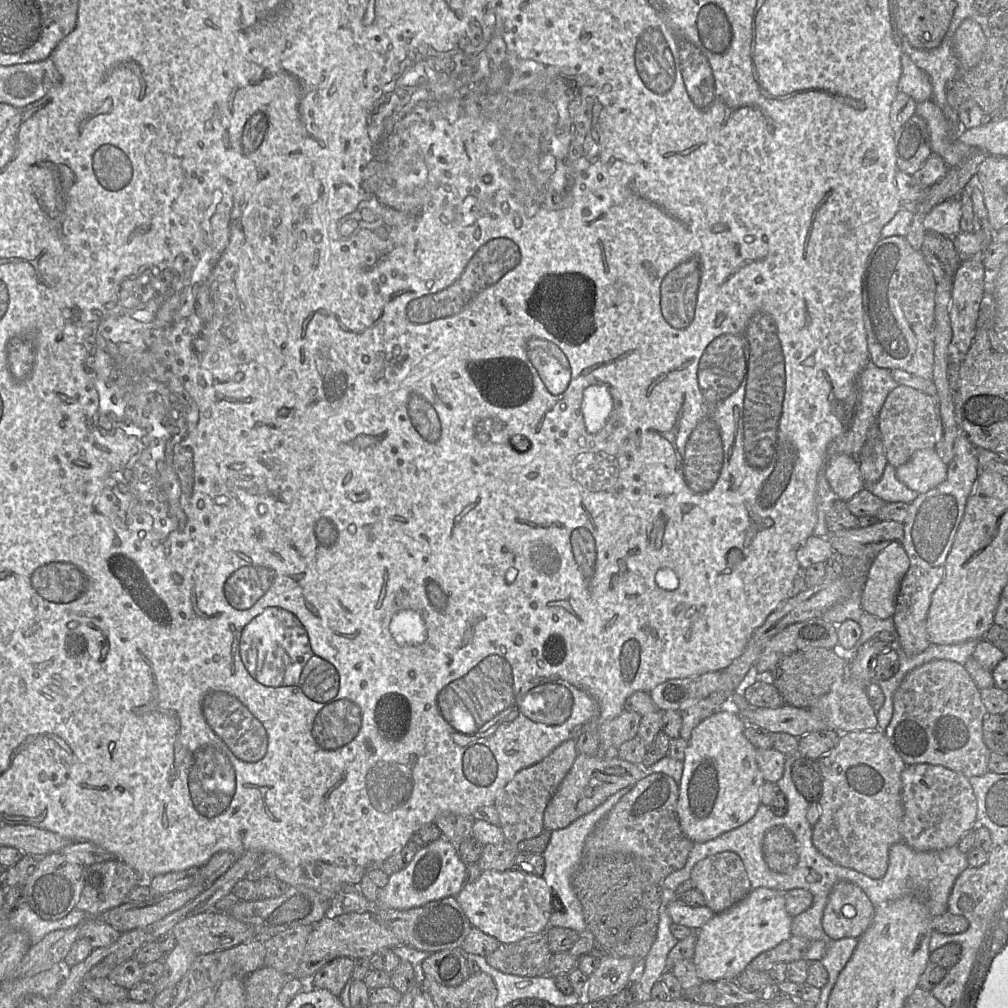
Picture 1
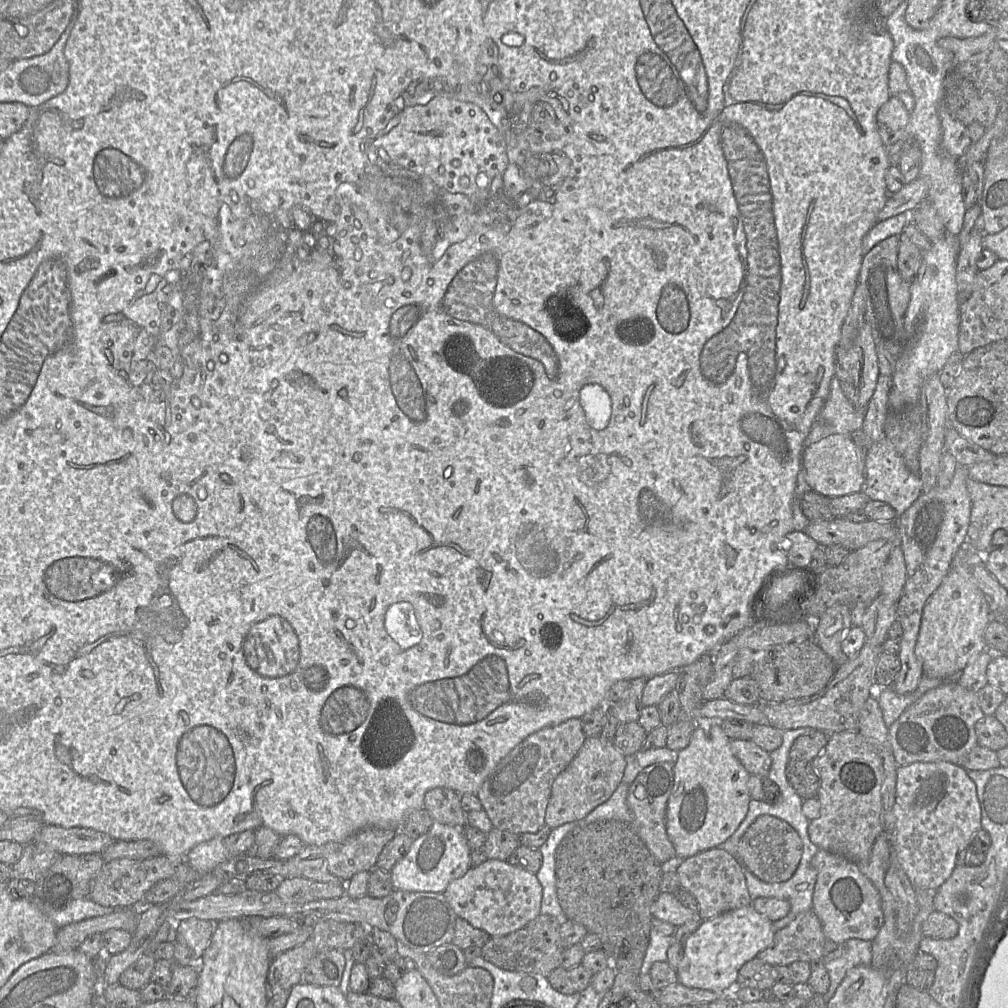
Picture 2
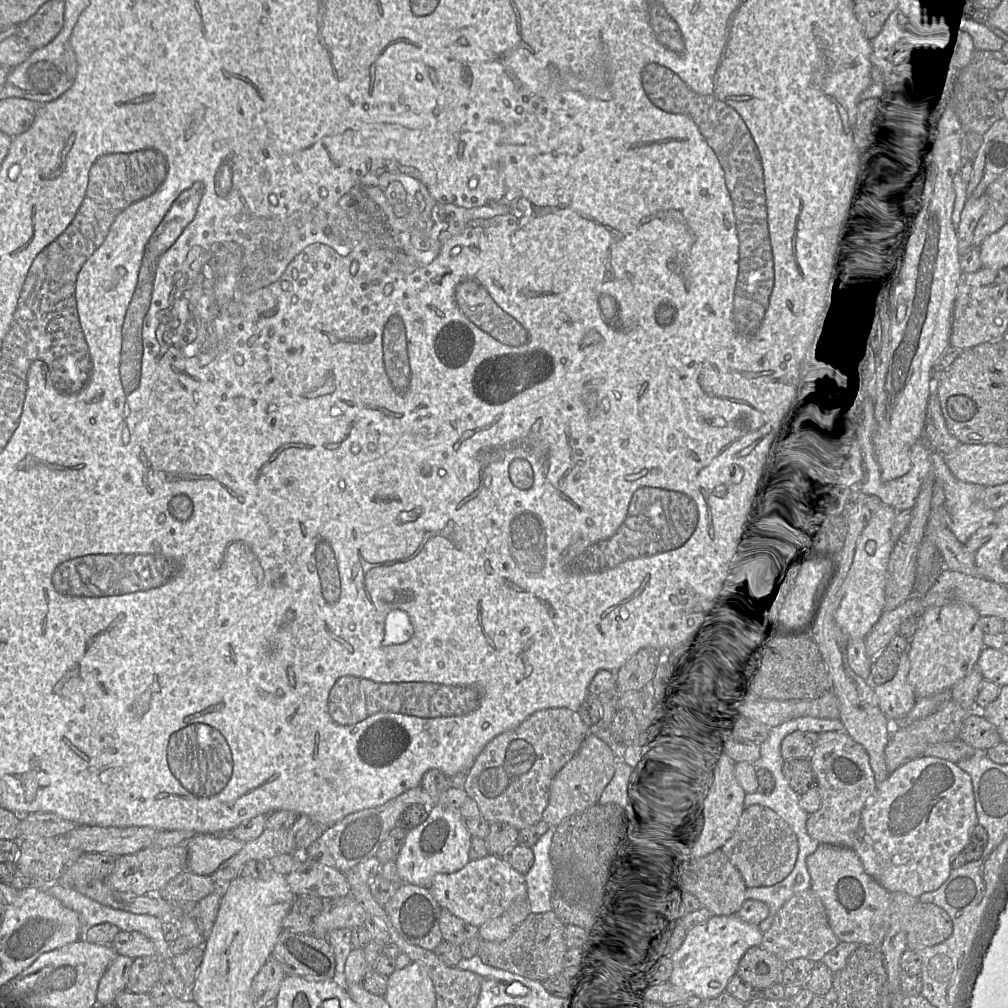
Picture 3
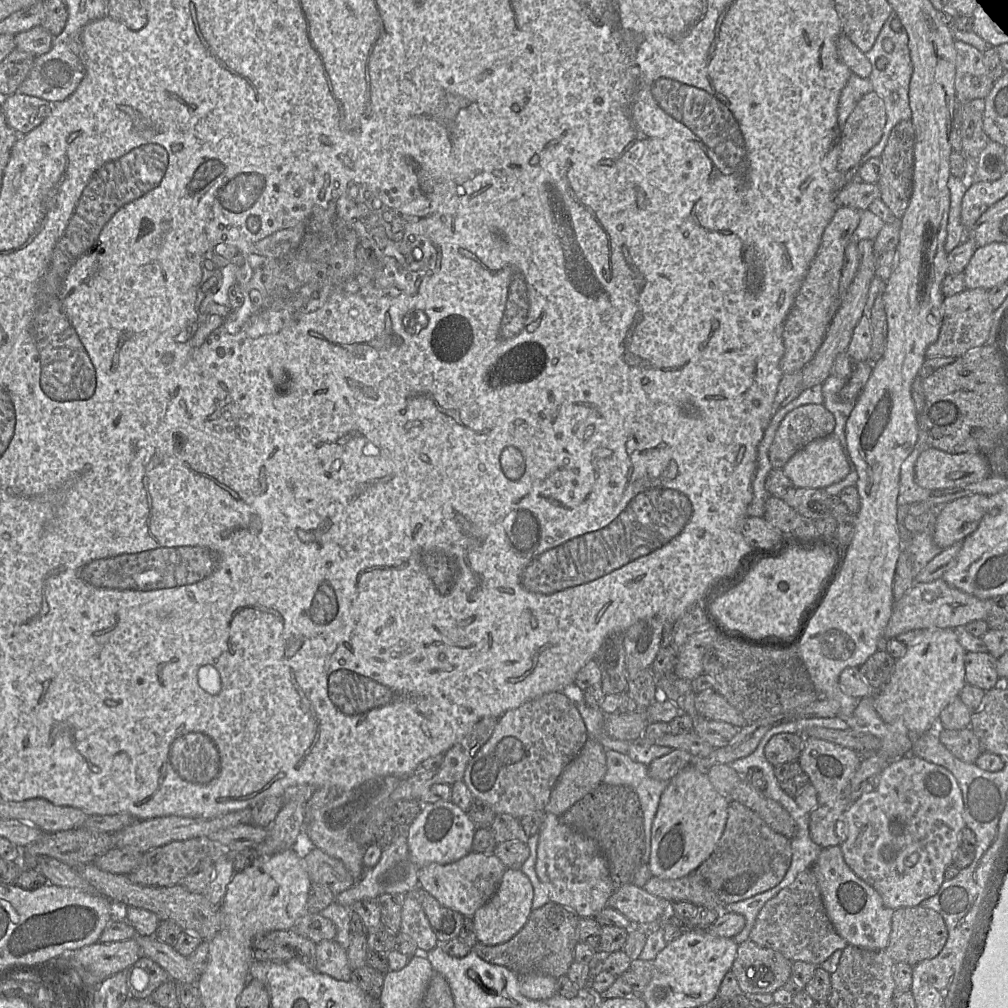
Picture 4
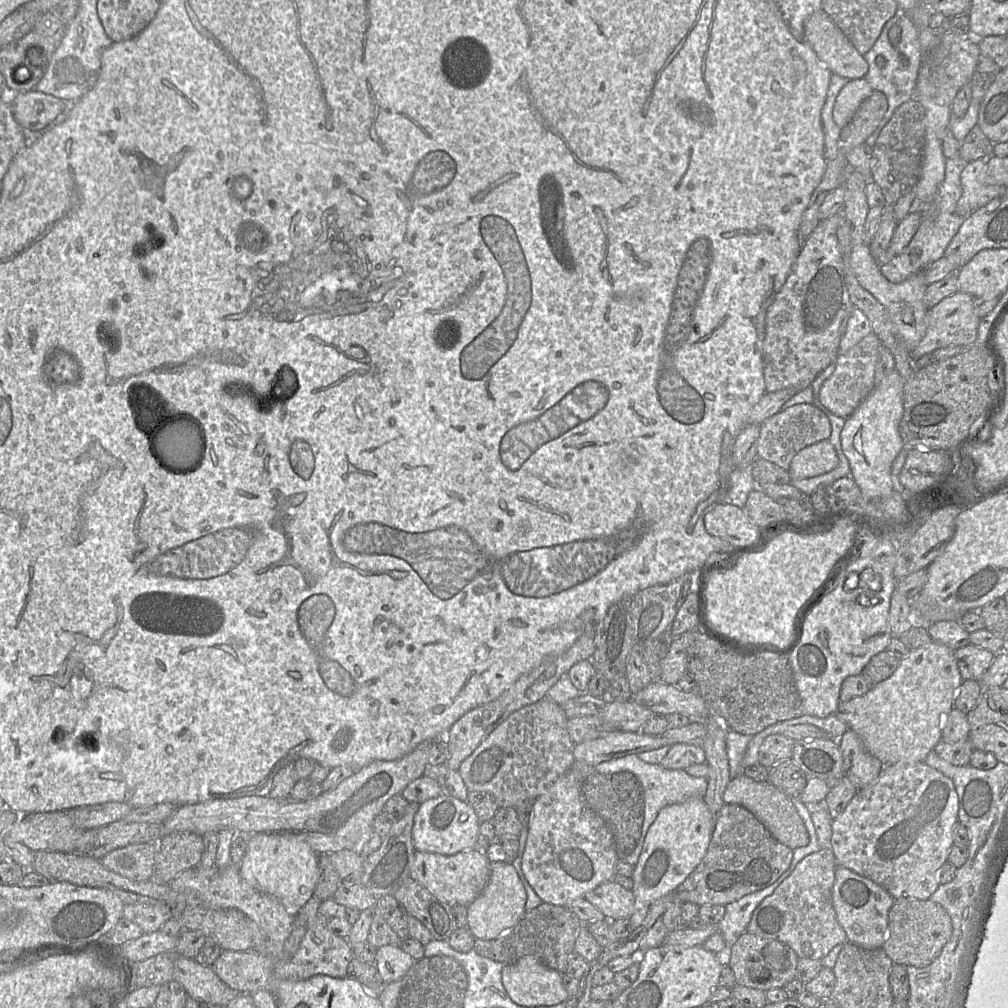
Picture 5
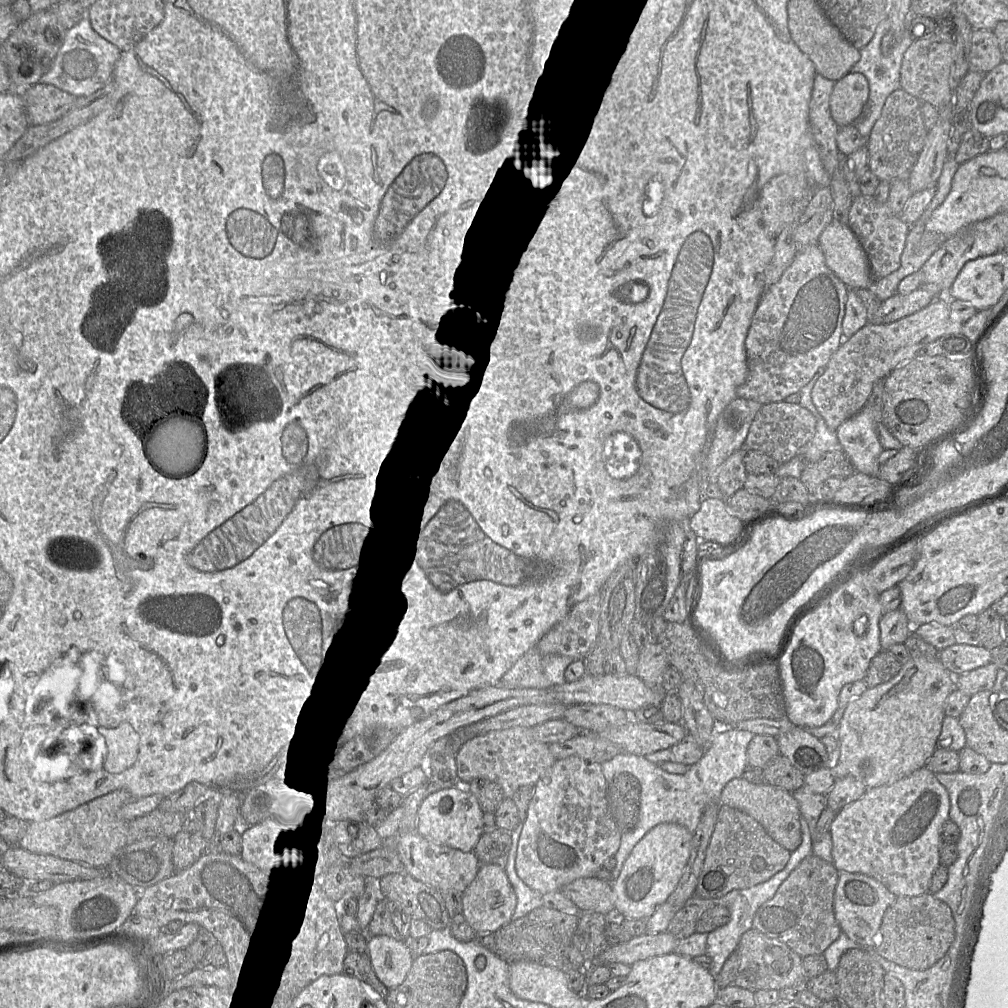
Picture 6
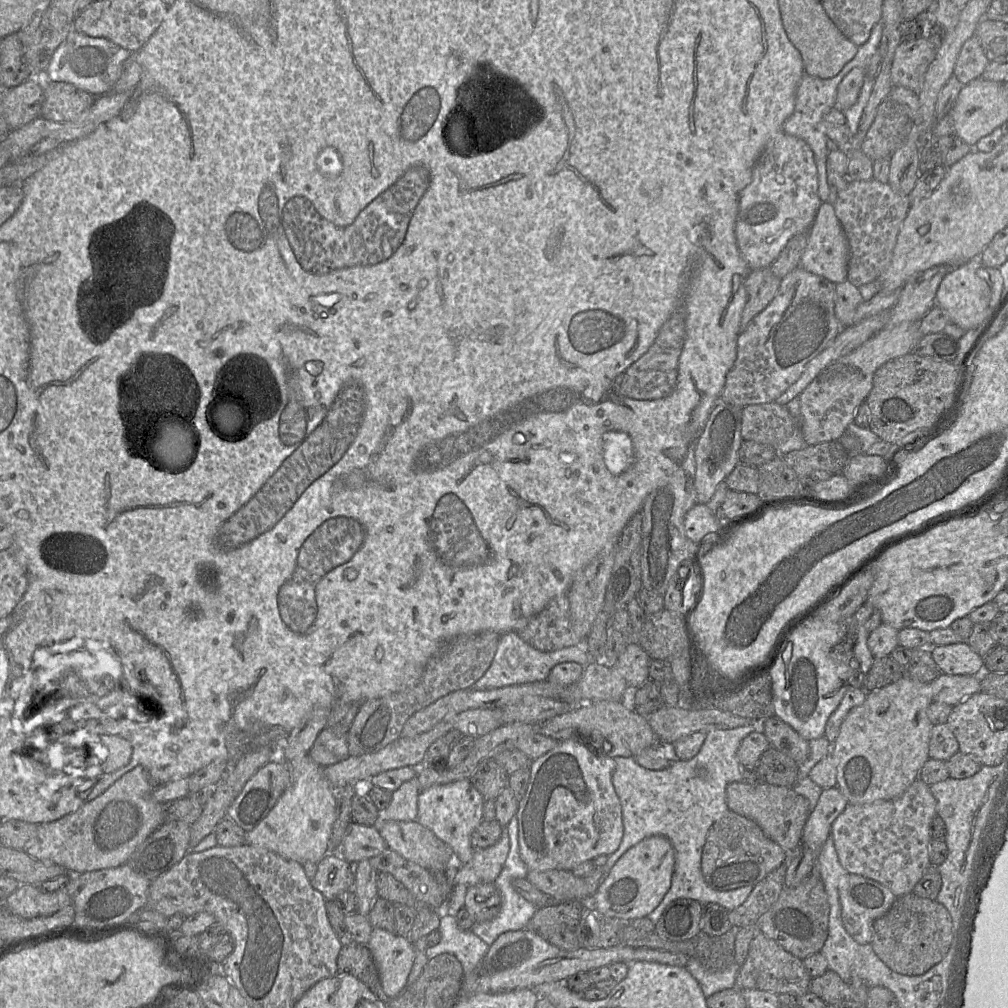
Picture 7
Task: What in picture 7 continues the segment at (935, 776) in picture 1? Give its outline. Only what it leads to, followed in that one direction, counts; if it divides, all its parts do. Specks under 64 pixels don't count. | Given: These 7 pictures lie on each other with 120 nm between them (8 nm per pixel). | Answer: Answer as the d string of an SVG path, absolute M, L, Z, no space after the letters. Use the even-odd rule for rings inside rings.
M919 778L895 799L863 805L849 804L836 818L831 829L841 865L849 874L886 886L896 897L912 893L931 865L930 823L936 814L936 799L930 786Z

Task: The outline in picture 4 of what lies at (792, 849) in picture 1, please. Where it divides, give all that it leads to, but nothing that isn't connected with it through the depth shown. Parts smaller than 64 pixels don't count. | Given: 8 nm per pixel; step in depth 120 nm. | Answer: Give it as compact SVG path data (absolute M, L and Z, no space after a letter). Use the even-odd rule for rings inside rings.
M730 801L724 832L711 855L695 870L703 876L723 905L729 905L765 892L781 882L792 861L791 840L773 831L754 811Z

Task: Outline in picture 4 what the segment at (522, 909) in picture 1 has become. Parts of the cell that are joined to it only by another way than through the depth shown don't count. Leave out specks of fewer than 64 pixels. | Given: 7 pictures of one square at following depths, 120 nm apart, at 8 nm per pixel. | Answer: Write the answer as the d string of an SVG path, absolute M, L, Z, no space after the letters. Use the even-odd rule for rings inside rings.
M471 851L465 857L449 864L430 863L418 871L419 887L422 887L442 905L473 917L475 912L490 901L497 892L508 868L494 854Z

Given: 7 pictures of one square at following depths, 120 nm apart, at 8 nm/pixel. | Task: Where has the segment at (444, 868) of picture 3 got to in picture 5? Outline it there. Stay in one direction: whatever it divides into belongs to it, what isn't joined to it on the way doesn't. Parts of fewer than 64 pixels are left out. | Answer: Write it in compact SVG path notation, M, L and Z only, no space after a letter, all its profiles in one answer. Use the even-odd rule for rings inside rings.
M442 793L420 804L414 817L412 839L417 851L454 855L477 847L479 828L480 821L466 801Z

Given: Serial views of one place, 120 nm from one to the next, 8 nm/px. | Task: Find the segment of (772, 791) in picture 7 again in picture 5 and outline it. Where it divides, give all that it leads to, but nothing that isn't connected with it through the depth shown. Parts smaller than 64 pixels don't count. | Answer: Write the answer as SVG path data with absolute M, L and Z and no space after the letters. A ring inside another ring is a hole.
M741 775L732 778L724 791L723 802L746 808L764 825L775 840L792 850L805 847L809 843L807 829L791 797L769 782L755 782Z

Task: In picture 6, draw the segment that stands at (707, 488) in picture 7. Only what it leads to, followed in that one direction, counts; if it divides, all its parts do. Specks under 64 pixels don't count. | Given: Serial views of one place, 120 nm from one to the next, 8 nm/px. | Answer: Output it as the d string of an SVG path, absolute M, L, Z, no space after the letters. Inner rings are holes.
M736 398L731 401L719 415L714 438L707 457L709 482L717 482L717 471L721 465L735 451L744 447L751 423L761 407L762 404L759 402L743 398Z

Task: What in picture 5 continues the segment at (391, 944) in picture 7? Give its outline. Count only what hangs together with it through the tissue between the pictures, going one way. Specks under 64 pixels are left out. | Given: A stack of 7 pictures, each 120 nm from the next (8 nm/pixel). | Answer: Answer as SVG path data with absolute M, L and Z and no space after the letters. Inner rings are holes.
M385 945L377 949L376 967L385 983L407 976L415 962L410 954L398 946Z

